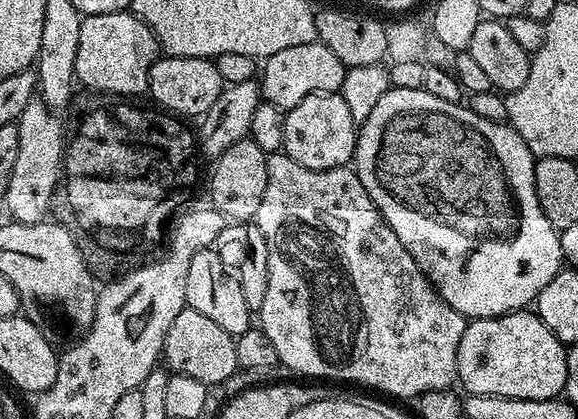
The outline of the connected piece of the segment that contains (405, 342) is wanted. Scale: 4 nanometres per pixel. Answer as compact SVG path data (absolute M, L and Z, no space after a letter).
M285 152L269 155L266 160L268 184L260 200L260 208L252 221L264 232L264 244L268 244L268 292L264 292L264 304L256 312L260 329L276 348L276 356L281 365L288 367L295 375L307 374L307 379L339 378L342 382L359 382L362 386L375 386L386 394L395 394L398 398L417 399L418 395L433 390L448 390L455 385L458 377L456 356L460 348L460 336L466 331L467 318L456 308L452 308L441 298L434 285L427 280L425 272L412 260L408 248L400 244L393 228L382 219L378 206L368 196L364 184L350 166L341 166L331 170L313 170L296 164Z

